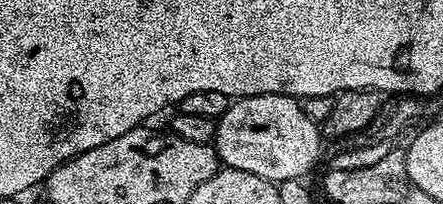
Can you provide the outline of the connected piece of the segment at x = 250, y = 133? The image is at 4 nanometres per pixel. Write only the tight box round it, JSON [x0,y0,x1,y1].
[213,94,320,183]

